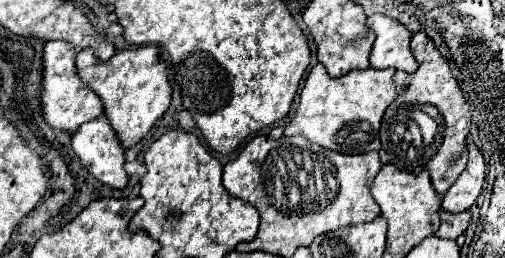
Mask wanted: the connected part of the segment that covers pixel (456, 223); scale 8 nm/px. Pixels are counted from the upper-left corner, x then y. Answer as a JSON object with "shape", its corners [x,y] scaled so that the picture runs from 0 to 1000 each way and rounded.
{"shape":[[[881,814],[869,822],[873,829],[873,876],[861,899],[873,922],[905,922],[909,907],[917,907],[929,876],[933,853],[933,822],[913,822],[913,829],[889,829]]]}

